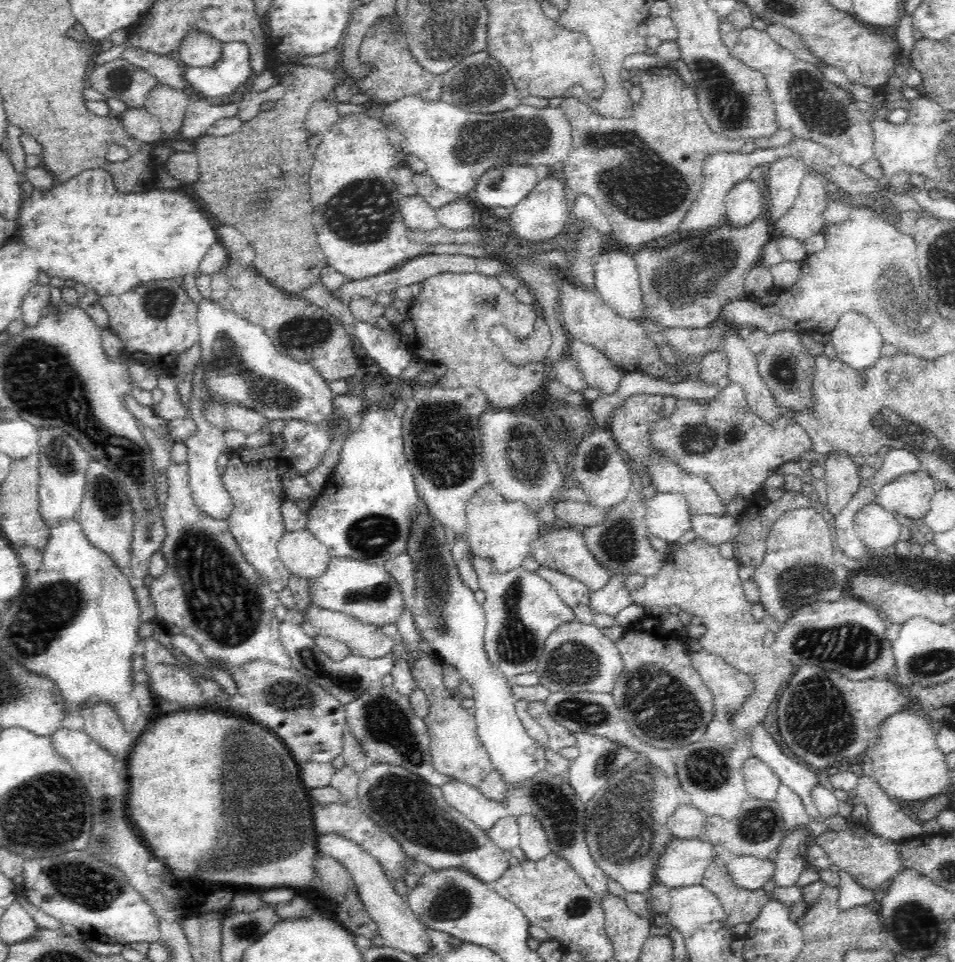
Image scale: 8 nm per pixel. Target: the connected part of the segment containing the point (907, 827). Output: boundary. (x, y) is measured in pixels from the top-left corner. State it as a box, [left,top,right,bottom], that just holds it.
[854,772,924,842]

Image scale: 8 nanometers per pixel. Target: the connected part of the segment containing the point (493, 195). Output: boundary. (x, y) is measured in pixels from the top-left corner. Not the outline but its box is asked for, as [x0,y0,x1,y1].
[476,166,536,208]

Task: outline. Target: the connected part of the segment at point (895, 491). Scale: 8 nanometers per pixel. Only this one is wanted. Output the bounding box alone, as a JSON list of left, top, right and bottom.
[874,470,938,526]

